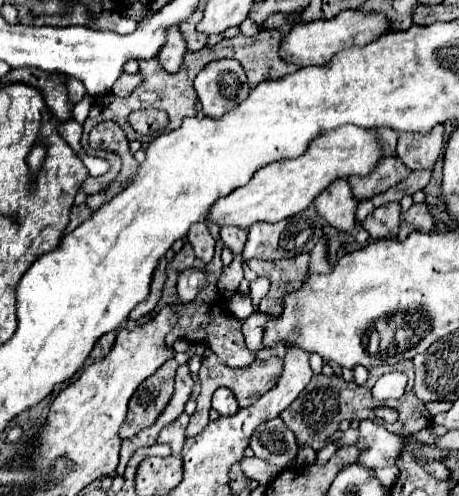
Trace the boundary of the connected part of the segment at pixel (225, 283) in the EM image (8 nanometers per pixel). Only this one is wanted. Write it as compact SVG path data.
M242 254L234 257L234 263L230 267L222 269L220 275L220 291L236 291L238 283L244 278Z

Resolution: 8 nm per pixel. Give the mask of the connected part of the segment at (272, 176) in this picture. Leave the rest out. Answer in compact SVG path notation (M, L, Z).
M342 125L334 131L318 135L318 139L312 139L300 157L270 163L258 169L250 183L246 183L238 191L232 191L230 195L226 195L226 199L218 199L218 203L210 207L206 221L212 221L220 227L234 225L240 229L248 229L258 221L278 223L306 209L314 201L314 197L318 197L318 193L324 191L338 177L368 175L380 159L382 151L376 143L374 131L354 125Z

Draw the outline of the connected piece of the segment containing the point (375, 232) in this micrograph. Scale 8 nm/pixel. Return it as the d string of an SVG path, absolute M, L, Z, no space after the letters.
M386 203L378 207L374 213L370 213L362 227L370 233L372 239L390 239L398 235L398 225L400 225L400 205L398 203Z

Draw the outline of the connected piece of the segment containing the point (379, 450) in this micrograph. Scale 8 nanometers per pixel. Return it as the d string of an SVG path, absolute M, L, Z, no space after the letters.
M360 421L358 427L358 465L376 469L376 467L394 467L394 459L402 449L400 435L388 433L382 425L374 421Z

